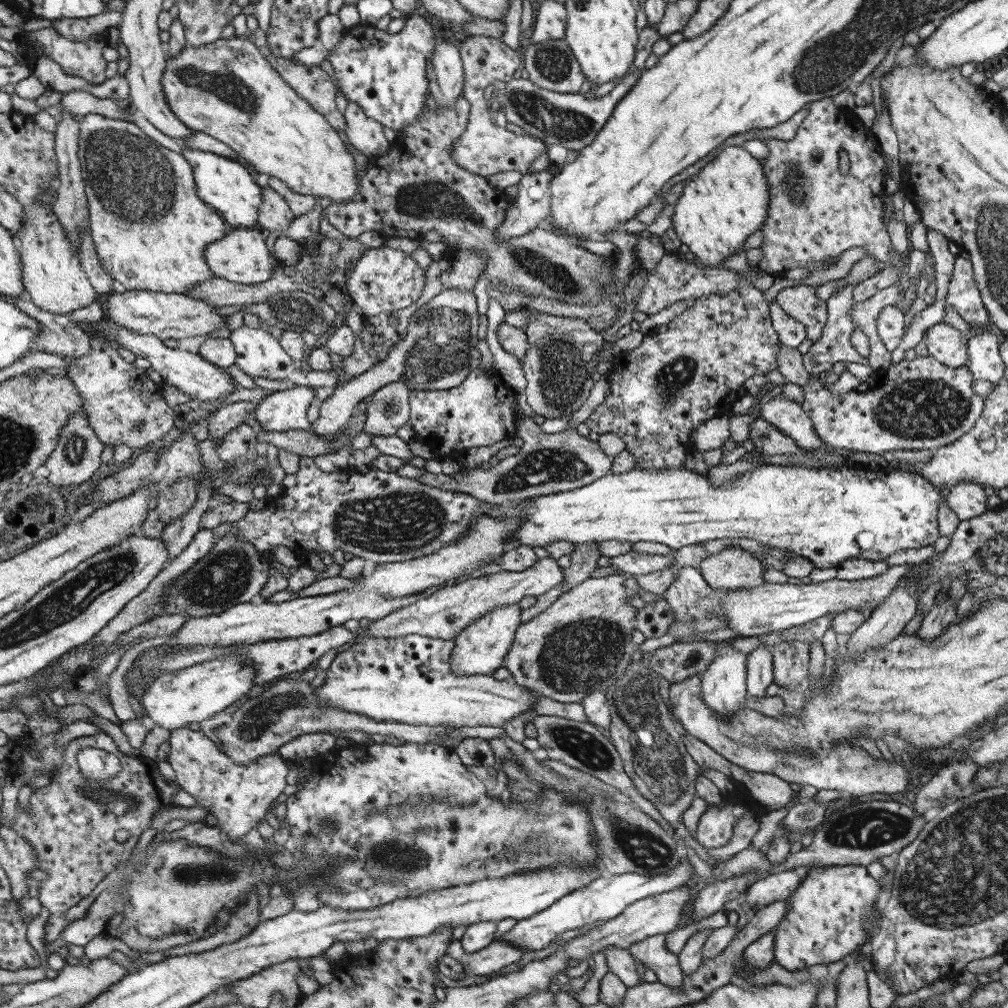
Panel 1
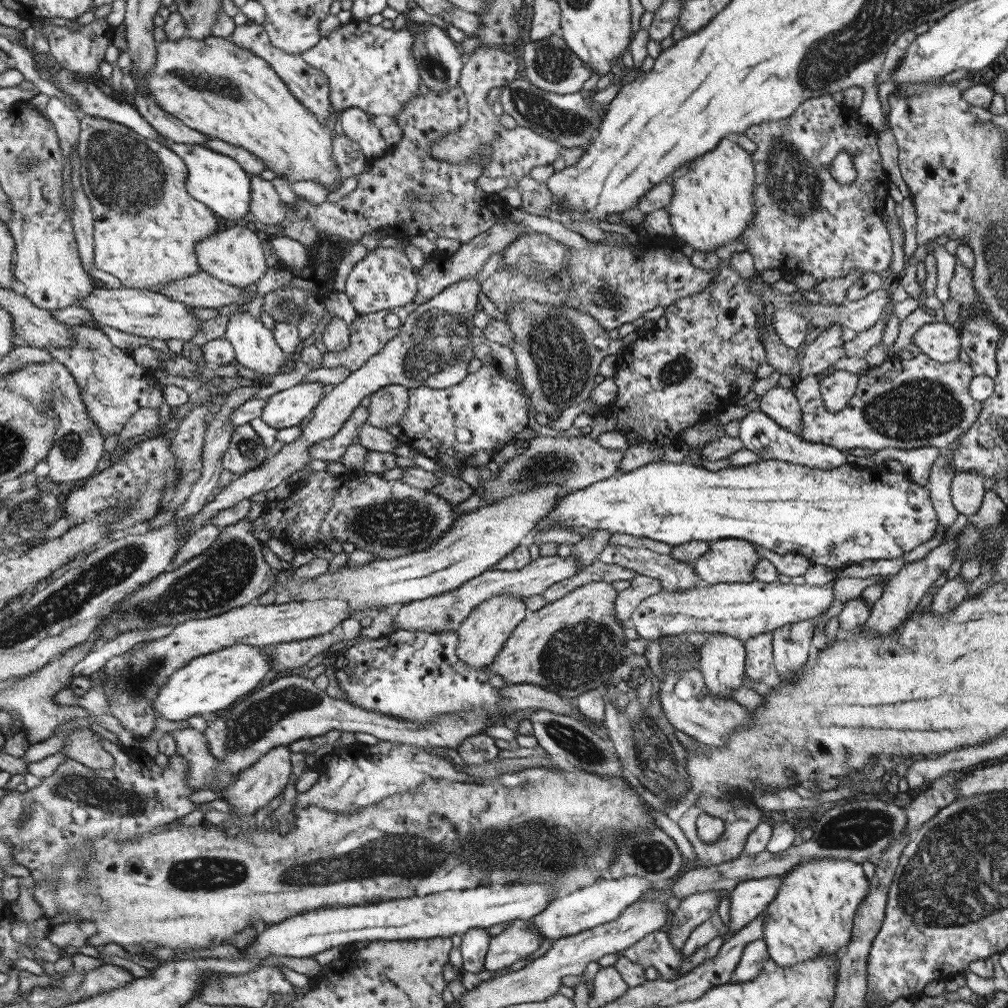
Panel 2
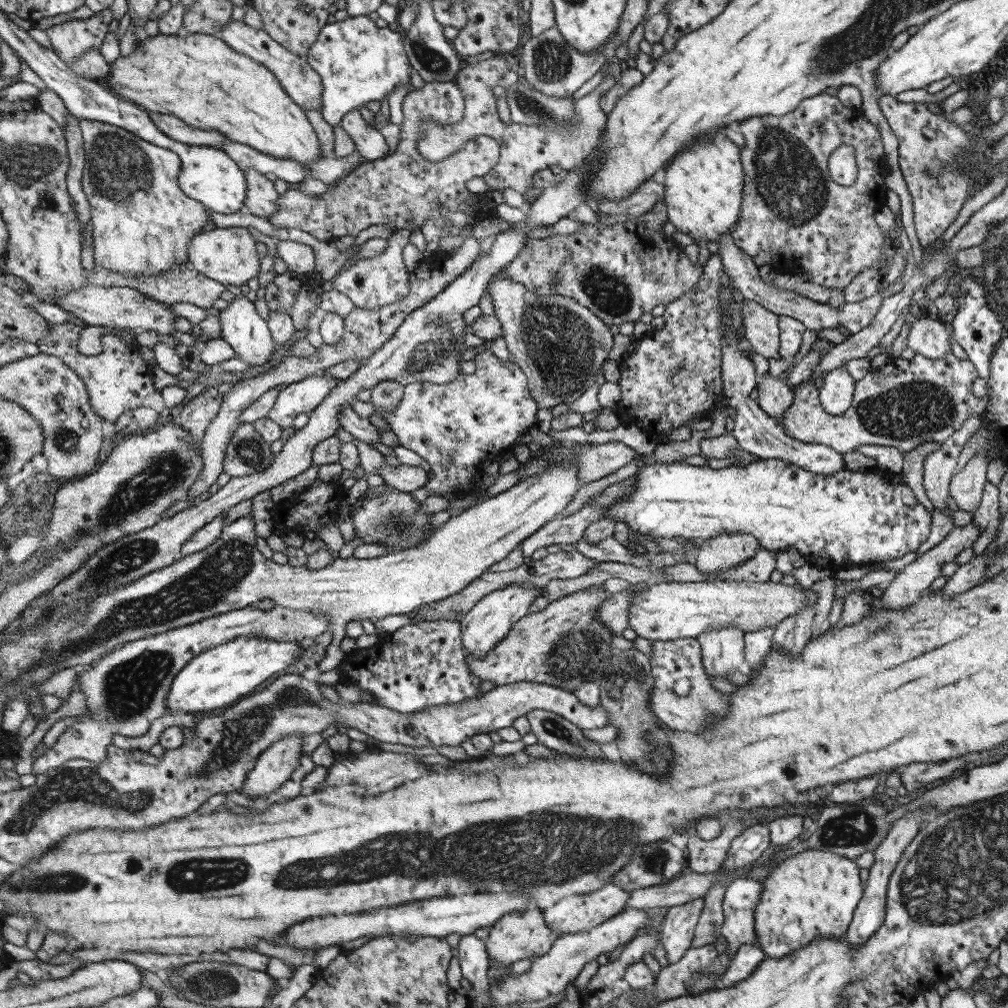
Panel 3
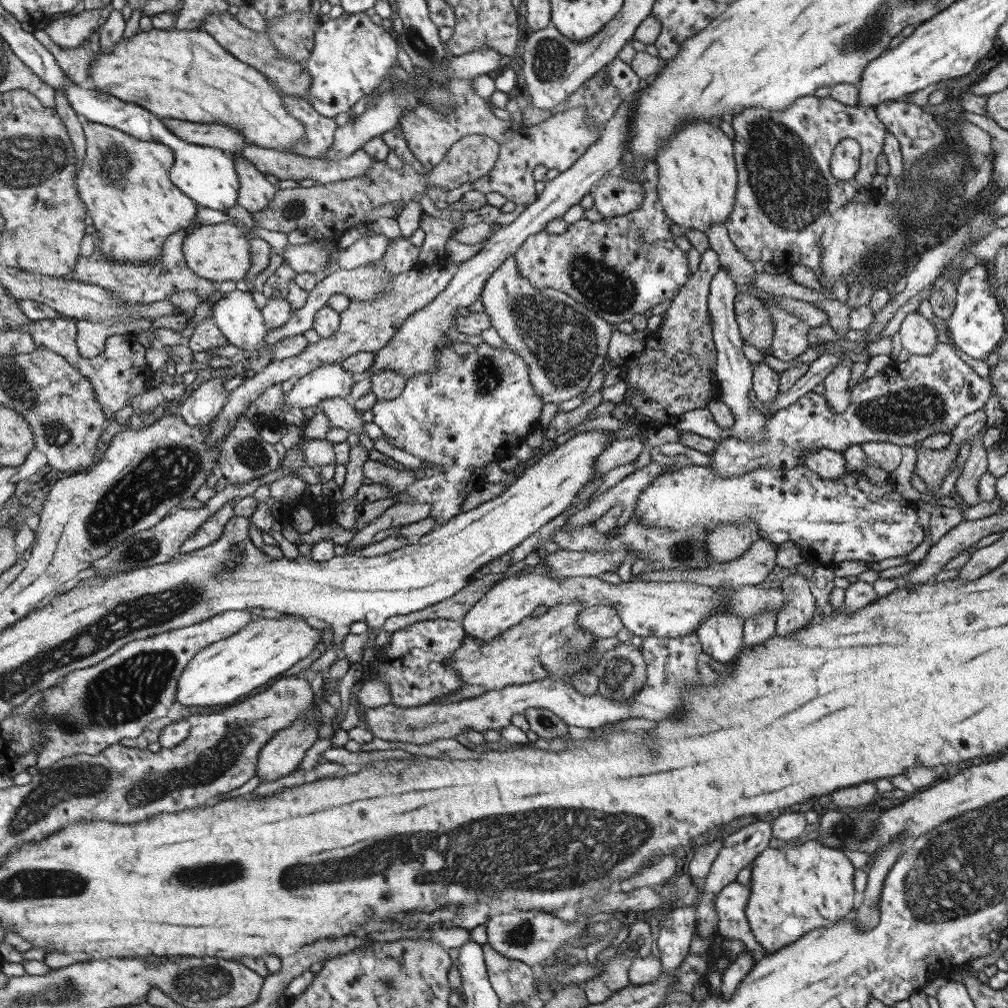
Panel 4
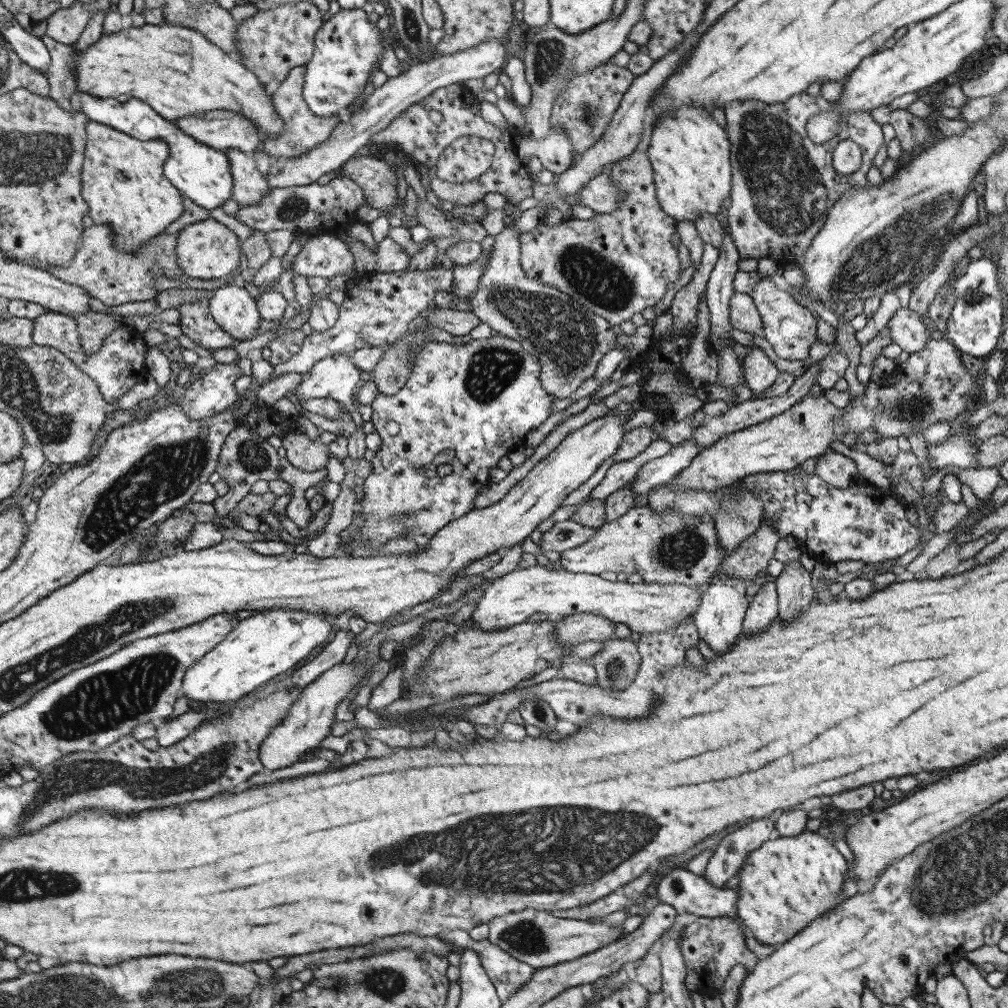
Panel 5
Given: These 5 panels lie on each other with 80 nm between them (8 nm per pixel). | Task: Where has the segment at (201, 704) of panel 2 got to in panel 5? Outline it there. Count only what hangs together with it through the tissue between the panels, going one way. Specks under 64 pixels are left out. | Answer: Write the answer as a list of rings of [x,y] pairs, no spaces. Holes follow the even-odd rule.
[[[273,607],[238,619],[215,646],[198,658],[183,678],[183,697],[193,702],[246,701],[247,694],[277,674],[293,668],[315,646],[329,638],[329,618],[321,613]]]

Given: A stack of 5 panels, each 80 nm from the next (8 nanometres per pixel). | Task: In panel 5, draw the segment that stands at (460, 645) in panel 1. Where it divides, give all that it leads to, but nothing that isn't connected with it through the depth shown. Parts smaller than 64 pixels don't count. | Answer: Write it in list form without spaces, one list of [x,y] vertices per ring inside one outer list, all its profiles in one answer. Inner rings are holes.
[[[537,562],[534,565],[529,566],[529,568],[526,569],[519,569],[516,568],[513,569],[511,572],[508,572],[507,574],[501,575],[499,578],[495,579],[494,581],[489,584],[489,586],[484,590],[483,594],[481,595],[481,598],[477,601],[477,606],[475,609],[473,609],[473,612],[470,616],[470,621],[472,624],[470,624],[469,628],[471,629],[479,629],[483,632],[491,632],[497,629],[507,628],[519,623],[522,623],[526,620],[526,618],[529,618],[533,613],[535,612],[542,612],[543,614],[546,614],[548,616],[567,616],[571,614],[577,614],[577,613],[585,613],[585,614],[600,614],[601,616],[604,616],[605,618],[608,618],[609,620],[612,620],[613,622],[620,622],[625,624],[627,628],[629,628],[631,631],[637,632],[639,635],[641,633],[658,633],[663,632],[665,629],[674,629],[675,625],[678,625],[681,621],[684,621],[685,619],[691,619],[692,614],[694,613],[694,610],[697,608],[697,605],[700,603],[700,594],[702,592],[702,588],[695,588],[694,586],[685,586],[684,584],[657,584],[657,583],[627,583],[627,581],[619,582],[619,581],[607,581],[605,579],[601,579],[599,575],[594,574],[587,574],[587,573],[572,573],[568,570],[565,570],[563,566],[559,563],[554,563],[552,568],[549,568],[549,566],[542,566],[539,565]]]

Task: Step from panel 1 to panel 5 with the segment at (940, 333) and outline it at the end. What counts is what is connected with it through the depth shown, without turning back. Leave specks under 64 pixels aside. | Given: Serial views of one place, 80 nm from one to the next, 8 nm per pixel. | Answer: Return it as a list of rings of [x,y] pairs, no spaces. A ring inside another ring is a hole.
[[[899,307],[887,321],[886,327],[889,328],[892,343],[909,354],[923,350],[929,340],[919,315],[907,307]]]

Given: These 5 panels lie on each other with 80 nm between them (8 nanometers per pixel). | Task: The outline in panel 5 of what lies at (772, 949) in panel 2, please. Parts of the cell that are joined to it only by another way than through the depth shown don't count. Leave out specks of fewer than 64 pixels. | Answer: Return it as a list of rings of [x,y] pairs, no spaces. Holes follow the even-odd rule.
[[[804,829],[801,834],[789,838],[774,837],[761,843],[759,848],[747,853],[738,868],[736,915],[741,923],[751,931],[752,937],[764,945],[779,946],[792,935],[804,929],[817,917],[826,915],[831,909],[846,899],[839,895],[843,878],[848,876],[847,863],[829,840],[817,832]]]

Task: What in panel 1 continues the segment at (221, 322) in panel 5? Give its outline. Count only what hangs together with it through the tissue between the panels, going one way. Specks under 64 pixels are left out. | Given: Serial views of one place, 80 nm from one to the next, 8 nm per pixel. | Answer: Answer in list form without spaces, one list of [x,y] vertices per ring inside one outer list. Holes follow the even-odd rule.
[[[240,321],[238,328],[229,333],[228,340],[234,349],[235,361],[233,363],[250,377],[259,376],[259,378],[269,378],[271,380],[287,378],[295,385],[304,387],[335,387],[337,384],[337,374],[333,369],[328,371],[299,371],[295,365],[292,365],[290,357],[279,347],[276,339],[260,327],[252,328]]]

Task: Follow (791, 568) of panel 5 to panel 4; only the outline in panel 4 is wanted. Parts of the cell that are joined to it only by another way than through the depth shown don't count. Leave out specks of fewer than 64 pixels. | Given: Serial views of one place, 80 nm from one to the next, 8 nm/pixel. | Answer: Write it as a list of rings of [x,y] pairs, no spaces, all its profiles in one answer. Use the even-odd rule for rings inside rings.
[[[792,573],[780,580],[779,586],[782,592],[782,607],[776,612],[776,621],[774,624],[774,634],[780,637],[786,637],[794,630],[800,629],[812,620],[817,608],[815,607],[815,599],[807,587],[807,579],[801,574]]]

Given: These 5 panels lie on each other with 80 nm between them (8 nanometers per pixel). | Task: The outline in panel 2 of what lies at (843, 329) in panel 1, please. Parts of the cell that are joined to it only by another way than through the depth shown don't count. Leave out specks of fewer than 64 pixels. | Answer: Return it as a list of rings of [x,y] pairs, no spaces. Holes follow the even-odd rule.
[[[830,324],[823,329],[817,338],[803,349],[798,378],[816,375],[832,366],[839,358],[847,358],[840,337],[841,328],[838,324]]]

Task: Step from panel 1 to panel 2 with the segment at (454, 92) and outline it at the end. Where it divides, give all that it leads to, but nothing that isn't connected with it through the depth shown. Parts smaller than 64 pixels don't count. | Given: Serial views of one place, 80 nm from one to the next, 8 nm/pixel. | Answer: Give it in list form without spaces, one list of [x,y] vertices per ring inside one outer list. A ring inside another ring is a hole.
[[[431,22],[416,26],[411,54],[420,80],[435,92],[457,87],[463,64],[463,54],[457,44]]]

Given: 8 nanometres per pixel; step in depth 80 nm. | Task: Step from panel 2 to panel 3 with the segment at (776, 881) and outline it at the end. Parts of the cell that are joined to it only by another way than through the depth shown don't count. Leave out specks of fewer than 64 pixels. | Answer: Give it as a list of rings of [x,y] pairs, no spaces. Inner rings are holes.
[[[734,878],[727,886],[722,896],[721,908],[722,908],[722,928],[721,938],[726,940],[727,959],[733,959],[736,950],[742,944],[756,944],[755,934],[753,930],[753,911],[757,904],[762,884],[755,879],[746,878]]]

